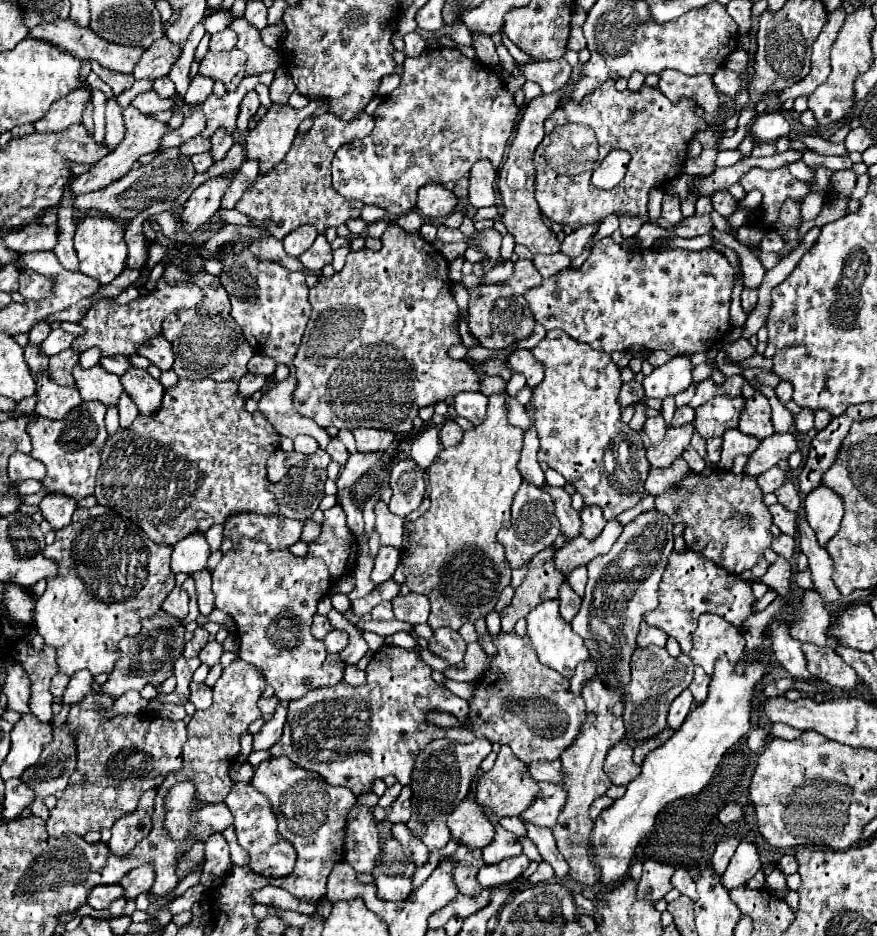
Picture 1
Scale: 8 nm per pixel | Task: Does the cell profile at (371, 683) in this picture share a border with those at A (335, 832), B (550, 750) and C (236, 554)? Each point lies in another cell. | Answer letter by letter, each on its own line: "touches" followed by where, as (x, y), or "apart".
A: touches (316, 773)
B: touches (470, 720)
C: touches (312, 690)

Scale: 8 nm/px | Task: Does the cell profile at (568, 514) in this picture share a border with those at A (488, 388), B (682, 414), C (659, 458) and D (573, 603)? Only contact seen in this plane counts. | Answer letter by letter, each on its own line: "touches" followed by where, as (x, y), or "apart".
A: apart
B: apart
C: apart
D: apart

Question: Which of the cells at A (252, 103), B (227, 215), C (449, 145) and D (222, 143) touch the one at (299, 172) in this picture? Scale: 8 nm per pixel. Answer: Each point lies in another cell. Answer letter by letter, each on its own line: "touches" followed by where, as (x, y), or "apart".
A: apart
B: touches (244, 215)
C: touches (334, 156)
D: apart

